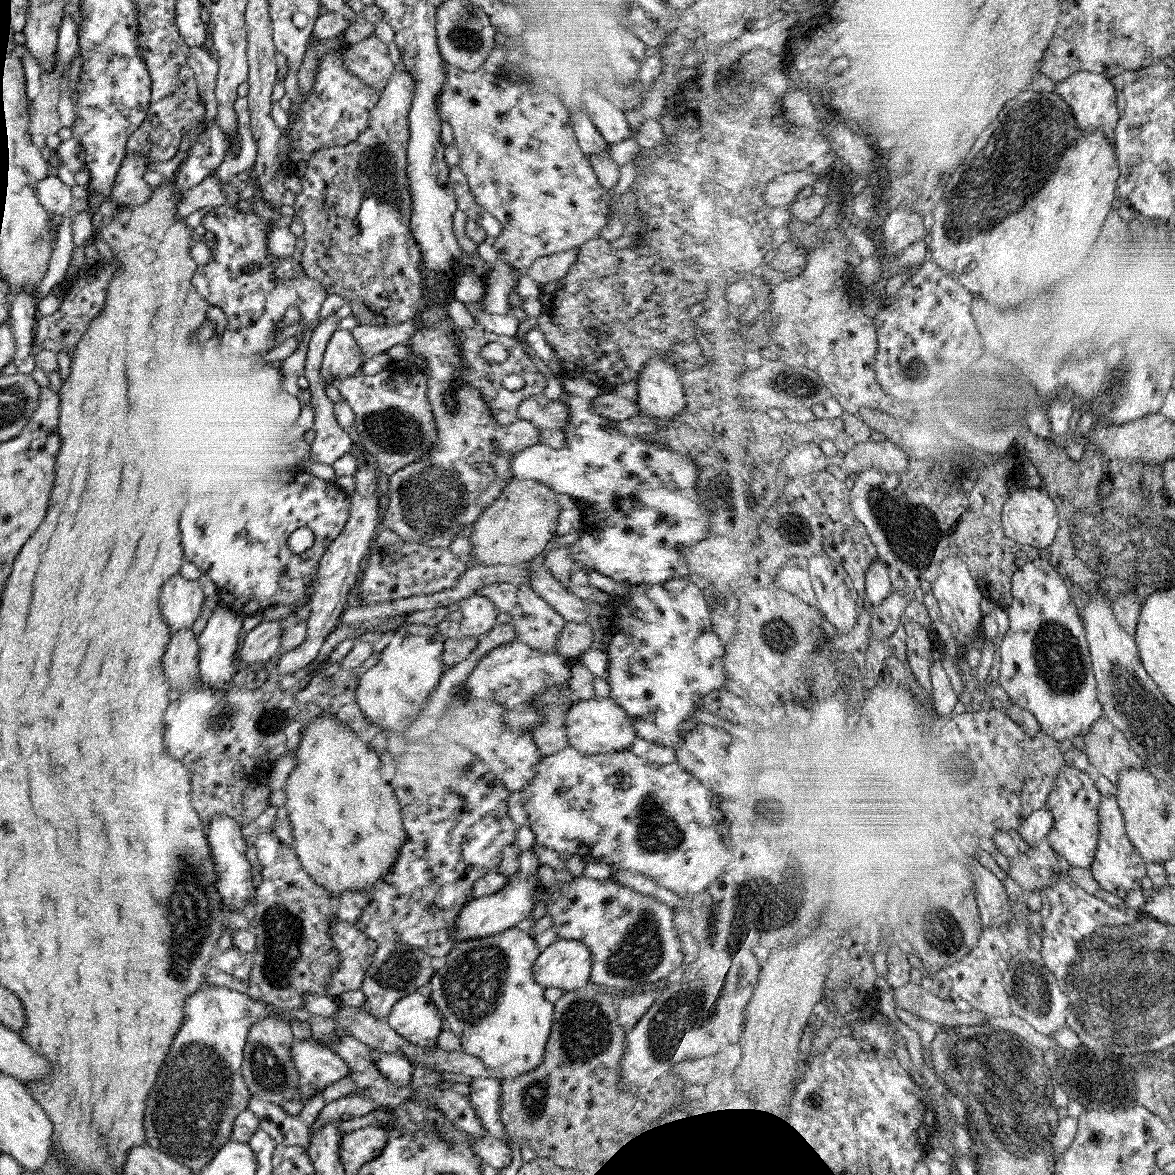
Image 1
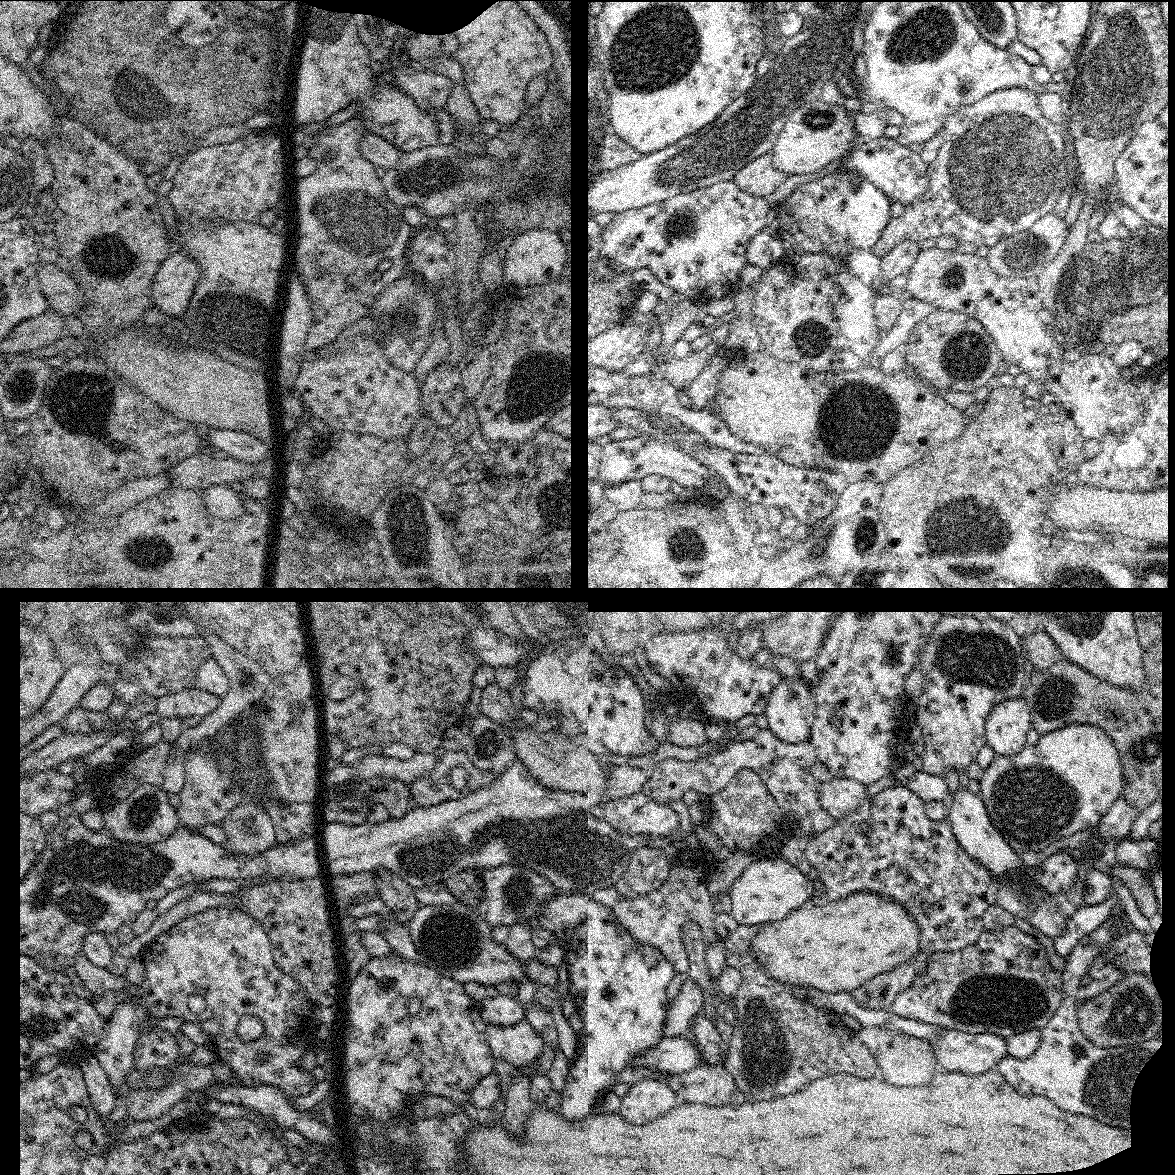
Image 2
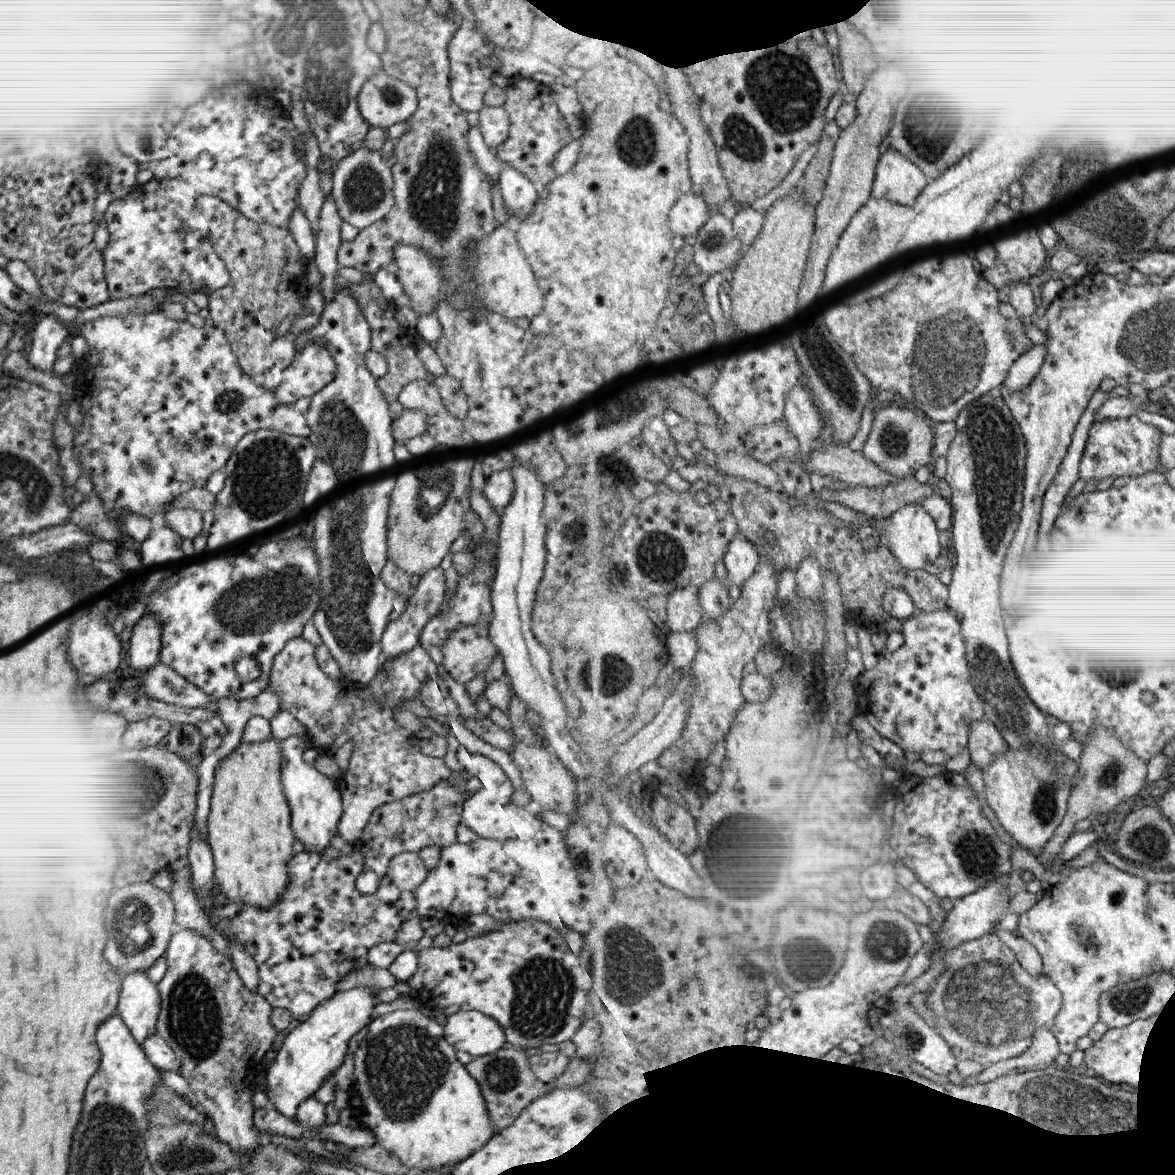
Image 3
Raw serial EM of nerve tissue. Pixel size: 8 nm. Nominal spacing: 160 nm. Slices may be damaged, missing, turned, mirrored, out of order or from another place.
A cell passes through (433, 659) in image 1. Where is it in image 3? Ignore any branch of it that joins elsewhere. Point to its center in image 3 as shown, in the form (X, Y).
(315, 803)

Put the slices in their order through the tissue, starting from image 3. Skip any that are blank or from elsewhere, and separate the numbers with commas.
3, 2, 1

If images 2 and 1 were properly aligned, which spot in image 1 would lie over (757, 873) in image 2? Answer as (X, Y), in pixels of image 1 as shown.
(416, 691)

